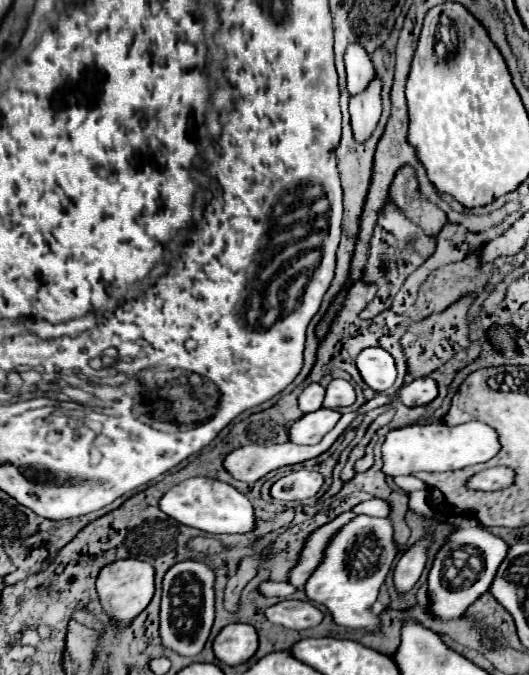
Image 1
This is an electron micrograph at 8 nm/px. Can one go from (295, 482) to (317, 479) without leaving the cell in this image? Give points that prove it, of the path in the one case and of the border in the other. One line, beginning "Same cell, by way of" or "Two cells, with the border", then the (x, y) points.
Same cell, by way of (307, 482)

